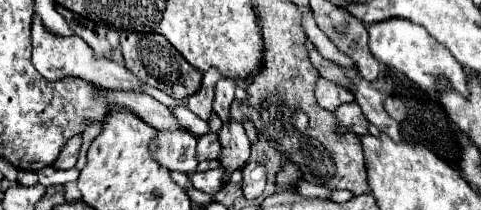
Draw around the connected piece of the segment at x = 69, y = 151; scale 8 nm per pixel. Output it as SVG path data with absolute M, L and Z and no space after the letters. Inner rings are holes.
M80 136L70 138L70 140L66 142L66 146L64 146L62 154L60 154L60 156L58 156L58 160L54 162L54 168L62 168L62 170L74 168L76 160L78 160L78 150L80 150L80 144L82 144Z

